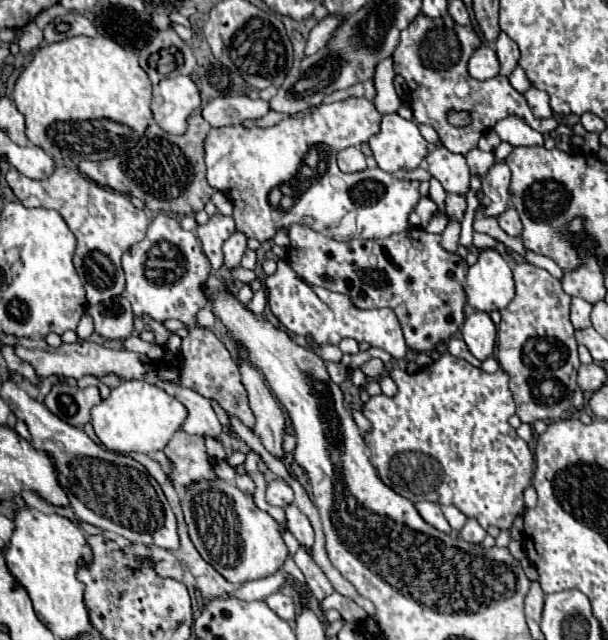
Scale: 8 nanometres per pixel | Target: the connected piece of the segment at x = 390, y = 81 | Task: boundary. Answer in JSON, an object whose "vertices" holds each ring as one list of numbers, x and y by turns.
{"vertices":[[392,56,384,58,384,62,380,62,376,66,376,98,374,98,374,106,380,114,390,114,390,112,398,112,400,108,400,98,394,90,394,62]]}

